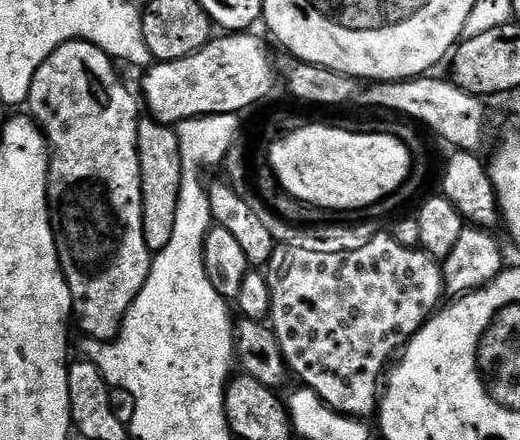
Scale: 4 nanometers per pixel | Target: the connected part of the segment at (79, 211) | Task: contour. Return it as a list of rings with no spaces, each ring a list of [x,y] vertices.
[[[84,40],[65,42],[61,46],[57,46],[57,50],[53,50],[53,54],[49,54],[49,58],[45,58],[45,62],[41,62],[37,74],[33,74],[33,86],[29,86],[25,105],[31,119],[43,129],[43,133],[47,136],[47,142],[51,145],[51,172],[47,183],[47,201],[51,207],[51,225],[55,231],[55,245],[59,251],[59,264],[63,267],[63,277],[67,279],[67,285],[71,291],[73,320],[76,325],[79,323],[79,328],[84,332],[82,334],[84,337],[104,342],[110,342],[119,335],[119,327],[123,325],[123,319],[129,310],[129,306],[135,301],[137,294],[141,294],[141,286],[145,286],[145,278],[149,278],[153,259],[149,246],[145,246],[145,234],[143,233],[143,199],[141,198],[143,167],[139,161],[139,121],[141,119],[139,108],[141,112],[141,100],[136,93],[134,96],[123,85],[123,80],[115,68],[118,67],[116,61],[111,59],[111,55],[97,46],[93,46],[93,42],[85,42]]]

